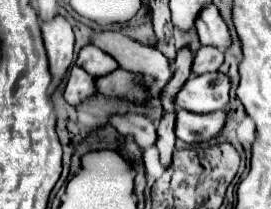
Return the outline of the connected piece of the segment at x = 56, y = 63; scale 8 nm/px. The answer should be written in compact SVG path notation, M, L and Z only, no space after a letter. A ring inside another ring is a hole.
M55 16L49 22L41 22L41 30L49 58L49 72L53 82L59 84L73 64L73 30L61 16Z

